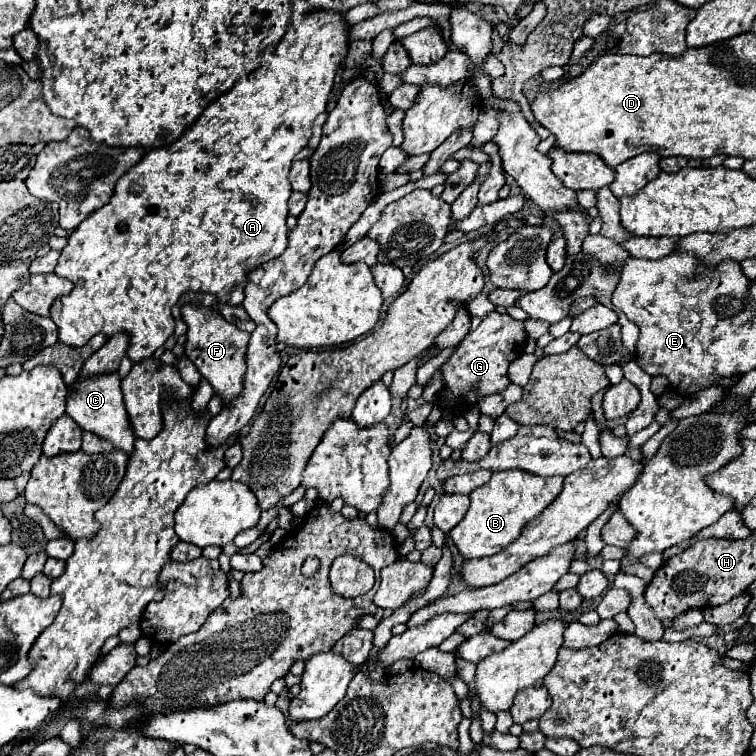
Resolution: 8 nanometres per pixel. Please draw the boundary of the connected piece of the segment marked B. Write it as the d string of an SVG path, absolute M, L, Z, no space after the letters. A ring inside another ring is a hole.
M506 470L492 474L488 484L480 486L470 494L472 502L468 514L462 518L460 524L456 524L448 532L454 546L458 548L458 554L462 558L482 558L506 548L510 542L518 538L522 528L530 520L534 520L562 492L562 482L564 478L558 476L538 478L526 474L524 470Z

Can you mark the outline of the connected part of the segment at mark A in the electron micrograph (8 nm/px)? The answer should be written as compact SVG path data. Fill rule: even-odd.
M312 10L306 14L298 14L296 18L290 20L286 34L282 36L282 40L278 42L276 50L272 52L272 56L268 58L266 64L258 66L254 72L238 78L238 82L224 94L220 94L214 102L210 102L210 106L204 108L204 112L198 116L198 120L184 130L184 134L168 144L168 146L160 146L160 148L152 148L148 150L142 160L138 164L134 164L118 182L116 182L116 190L112 196L112 202L108 202L106 206L102 206L100 210L92 212L84 222L80 222L80 226L70 234L68 244L62 248L58 264L54 268L54 274L68 278L74 288L68 296L58 298L52 308L50 308L50 318L56 322L58 332L60 332L60 340L68 346L82 346L86 344L94 334L104 332L106 336L112 336L116 332L128 332L130 334L130 346L128 346L128 358L132 362L140 362L144 358L150 358L154 354L156 348L160 348L168 336L174 332L174 318L172 318L172 306L178 302L178 298L192 290L192 292L208 292L214 294L220 302L228 302L228 304L242 304L244 298L244 286L246 286L246 278L248 272L258 268L260 264L278 258L282 254L282 250L286 248L288 242L288 226L286 226L286 218L288 218L288 198L292 194L290 182L288 182L288 172L290 166L294 162L294 156L308 146L308 140L312 136L312 124L318 118L318 114L322 114L326 110L332 86L334 86L334 76L338 66L344 62L346 54L348 54L348 30L350 24L344 18L344 12L338 10Z

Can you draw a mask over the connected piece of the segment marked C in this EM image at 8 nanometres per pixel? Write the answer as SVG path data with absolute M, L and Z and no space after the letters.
M116 372L112 374L96 374L96 376L80 376L72 386L68 386L68 398L66 398L66 414L74 418L74 422L92 434L98 434L106 440L110 440L118 450L124 450L130 454L134 450L134 434L130 430L128 414L122 400L120 390L120 378Z

